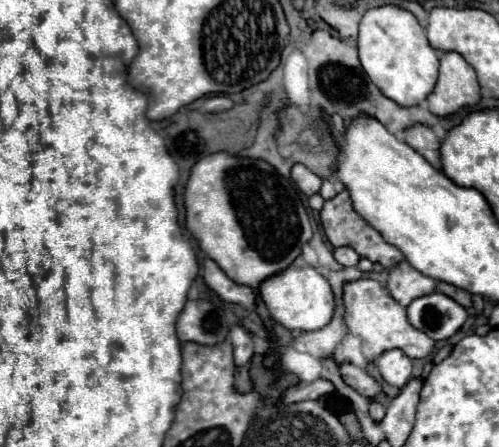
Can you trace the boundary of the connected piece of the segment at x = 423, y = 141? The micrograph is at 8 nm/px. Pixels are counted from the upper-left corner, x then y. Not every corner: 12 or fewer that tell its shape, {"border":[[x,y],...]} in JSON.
{"border":[[425,124],[403,130],[403,140],[437,170],[441,140]]}

